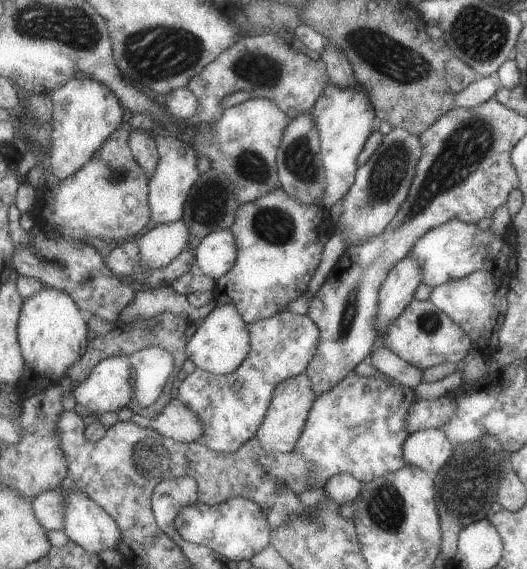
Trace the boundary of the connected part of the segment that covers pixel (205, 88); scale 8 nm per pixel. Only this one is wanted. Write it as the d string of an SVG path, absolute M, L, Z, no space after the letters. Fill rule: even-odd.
M273 33L244 35L241 40L208 64L189 88L201 100L203 112L196 123L213 124L223 114L217 107L228 95L239 91L252 92L255 97L274 100L293 119L314 109L315 103L331 82L328 66L321 52L309 50L295 36L293 41Z

